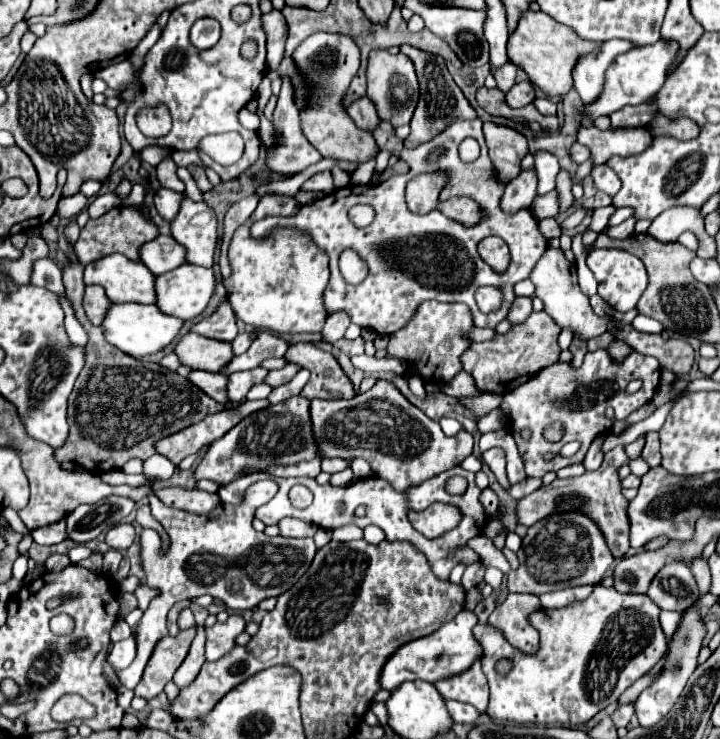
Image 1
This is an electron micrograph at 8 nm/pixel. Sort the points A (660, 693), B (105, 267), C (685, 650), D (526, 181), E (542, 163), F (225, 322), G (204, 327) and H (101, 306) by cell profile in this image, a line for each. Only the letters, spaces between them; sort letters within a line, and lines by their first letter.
A C
B
D
E
F G
H

